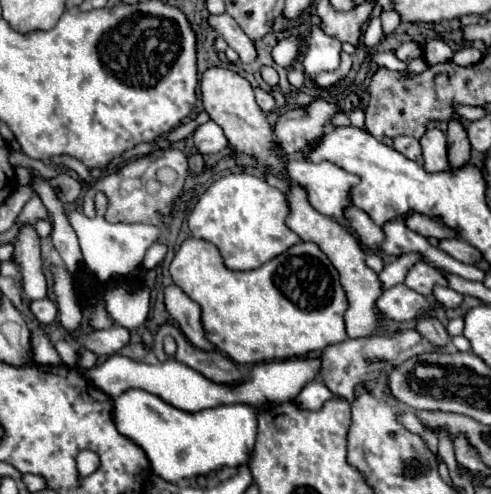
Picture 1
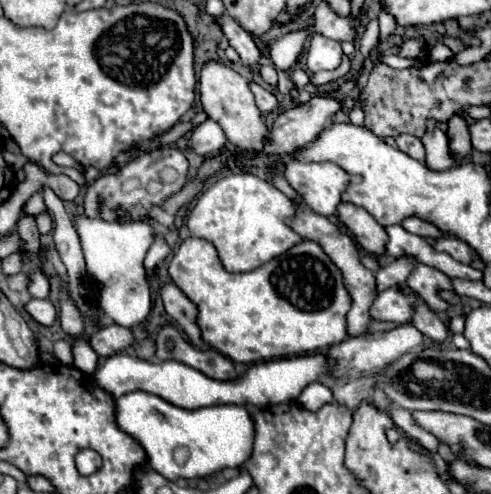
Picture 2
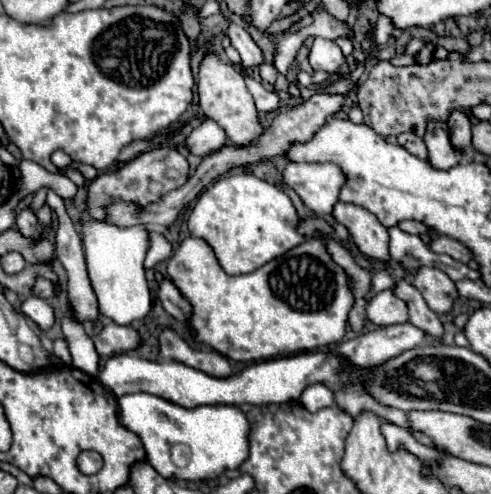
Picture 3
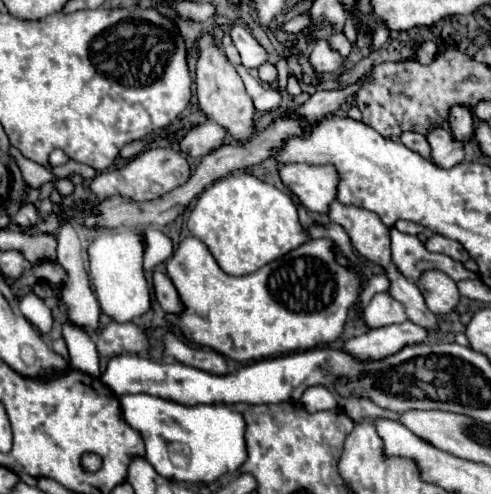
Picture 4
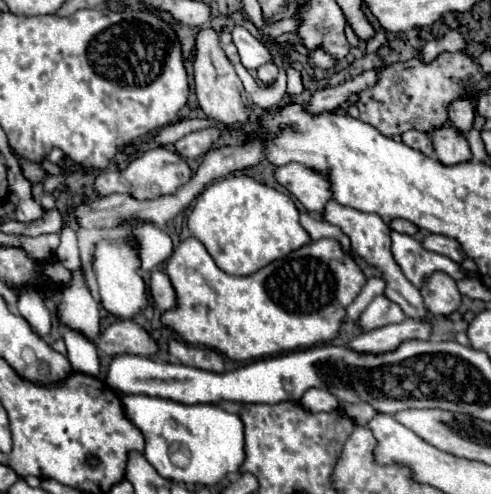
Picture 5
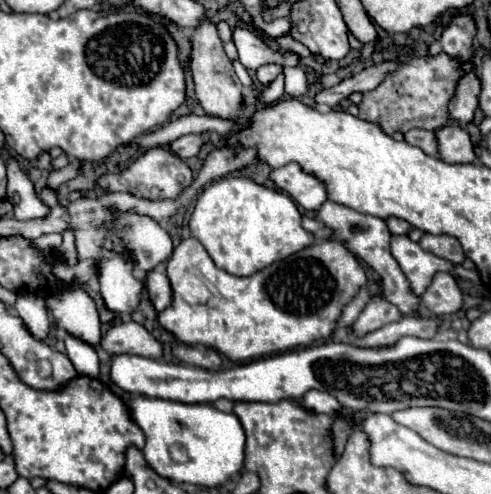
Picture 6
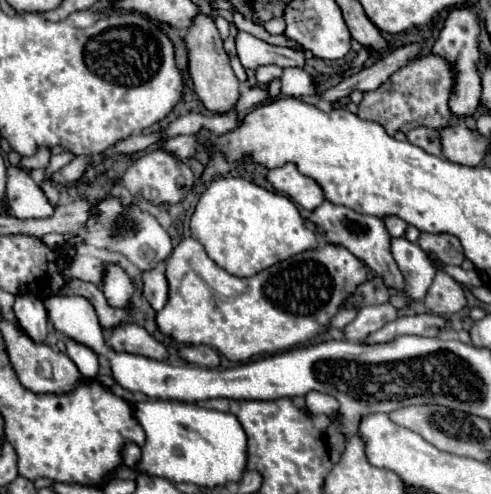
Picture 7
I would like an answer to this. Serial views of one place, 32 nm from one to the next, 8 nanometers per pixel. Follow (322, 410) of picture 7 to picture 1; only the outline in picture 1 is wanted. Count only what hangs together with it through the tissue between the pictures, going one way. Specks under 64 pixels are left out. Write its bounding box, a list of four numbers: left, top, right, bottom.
[296,380,332,410]

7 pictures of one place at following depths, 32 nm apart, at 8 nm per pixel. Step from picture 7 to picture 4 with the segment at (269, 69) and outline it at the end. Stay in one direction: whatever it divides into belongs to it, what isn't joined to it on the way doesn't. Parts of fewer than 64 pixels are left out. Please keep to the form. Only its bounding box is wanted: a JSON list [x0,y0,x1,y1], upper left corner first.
[258,64,276,84]

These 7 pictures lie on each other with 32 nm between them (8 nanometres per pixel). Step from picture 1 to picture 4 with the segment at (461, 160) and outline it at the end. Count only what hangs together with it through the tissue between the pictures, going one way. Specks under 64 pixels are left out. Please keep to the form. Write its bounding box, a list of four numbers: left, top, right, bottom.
[450,104,474,140]

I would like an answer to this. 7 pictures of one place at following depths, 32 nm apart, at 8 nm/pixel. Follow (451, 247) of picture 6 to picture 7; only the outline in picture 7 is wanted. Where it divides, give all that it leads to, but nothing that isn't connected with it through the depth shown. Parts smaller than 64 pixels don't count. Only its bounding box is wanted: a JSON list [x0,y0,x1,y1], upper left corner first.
[416,232,464,266]

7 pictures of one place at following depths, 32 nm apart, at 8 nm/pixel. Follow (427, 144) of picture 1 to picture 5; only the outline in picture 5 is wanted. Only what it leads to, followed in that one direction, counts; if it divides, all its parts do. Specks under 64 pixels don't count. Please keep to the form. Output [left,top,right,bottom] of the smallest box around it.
[432,126,472,164]

